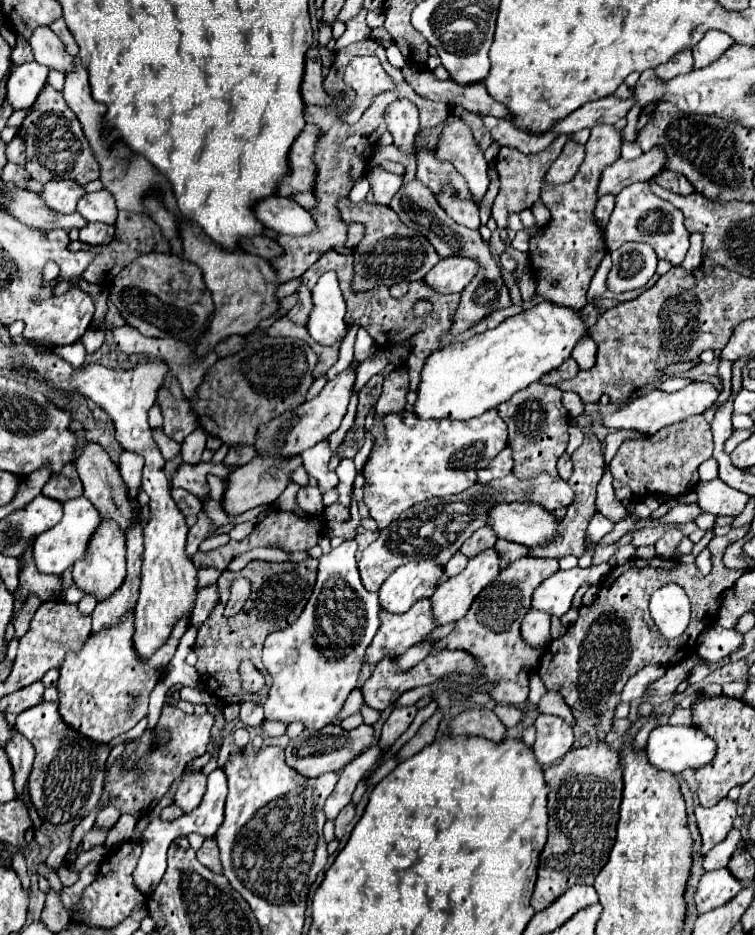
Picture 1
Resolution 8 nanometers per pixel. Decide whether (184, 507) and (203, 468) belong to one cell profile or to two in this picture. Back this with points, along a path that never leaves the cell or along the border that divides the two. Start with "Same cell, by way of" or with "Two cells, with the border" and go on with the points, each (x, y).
Two cells, with the border (172, 487), (183, 488), (186, 492), (190, 492), (190, 494), (193, 494), (194, 496), (196, 496), (196, 498), (199, 498), (200, 502), (203, 503)

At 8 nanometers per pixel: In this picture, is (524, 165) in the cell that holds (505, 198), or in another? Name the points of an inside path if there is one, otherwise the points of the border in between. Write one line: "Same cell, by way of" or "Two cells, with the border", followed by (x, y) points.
Same cell, by way of (515, 183)

